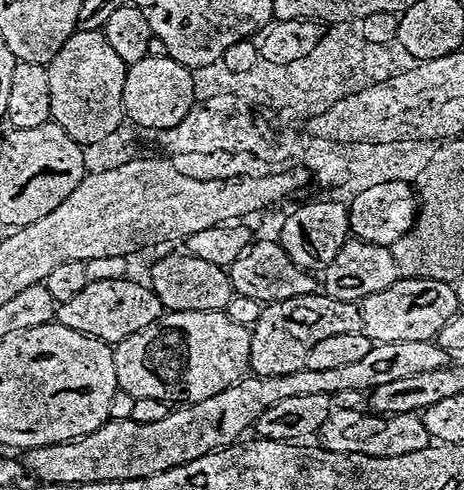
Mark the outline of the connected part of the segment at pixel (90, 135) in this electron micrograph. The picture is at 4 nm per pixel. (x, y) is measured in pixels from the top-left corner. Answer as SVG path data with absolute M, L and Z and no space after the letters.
M78 29L76 33L72 33L47 66L52 120L83 147L99 143L99 139L111 135L115 127L123 124L125 117L121 100L126 68L125 61L119 59L111 43L107 43L104 32Z

